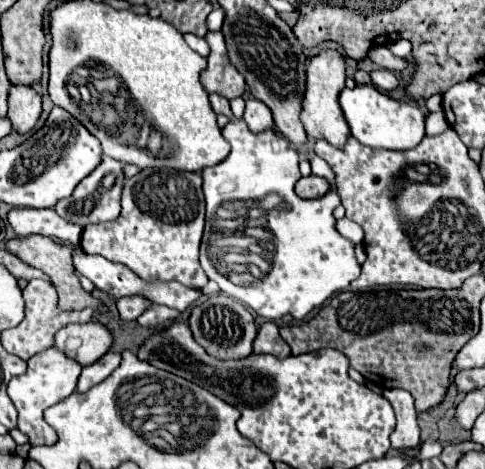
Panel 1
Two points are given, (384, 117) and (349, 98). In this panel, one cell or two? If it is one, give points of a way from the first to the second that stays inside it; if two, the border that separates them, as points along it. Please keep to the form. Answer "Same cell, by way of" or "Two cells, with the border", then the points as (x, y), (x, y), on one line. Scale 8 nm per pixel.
Same cell, by way of (356, 109)

